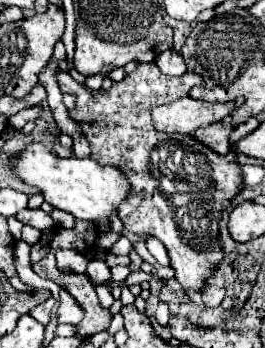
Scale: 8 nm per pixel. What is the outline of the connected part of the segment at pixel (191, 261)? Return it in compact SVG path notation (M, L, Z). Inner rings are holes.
M151 62L139 64L135 72L127 74L123 82L113 84L109 92L99 90L95 94L77 84L67 72L57 72L57 82L61 92L77 96L69 118L81 126L97 128L89 140L91 158L103 166L123 170L131 184L127 200L119 206L119 218L125 228L159 238L169 252L175 278L189 294L199 292L223 258L215 216L221 212L225 200L239 194L241 168L235 162L219 158L213 150L199 146L199 142L187 134L159 134L151 124L151 110L155 106L183 98L193 86L203 84L199 74L185 72L183 76L167 76ZM161 146L163 156L159 158L157 150Z

